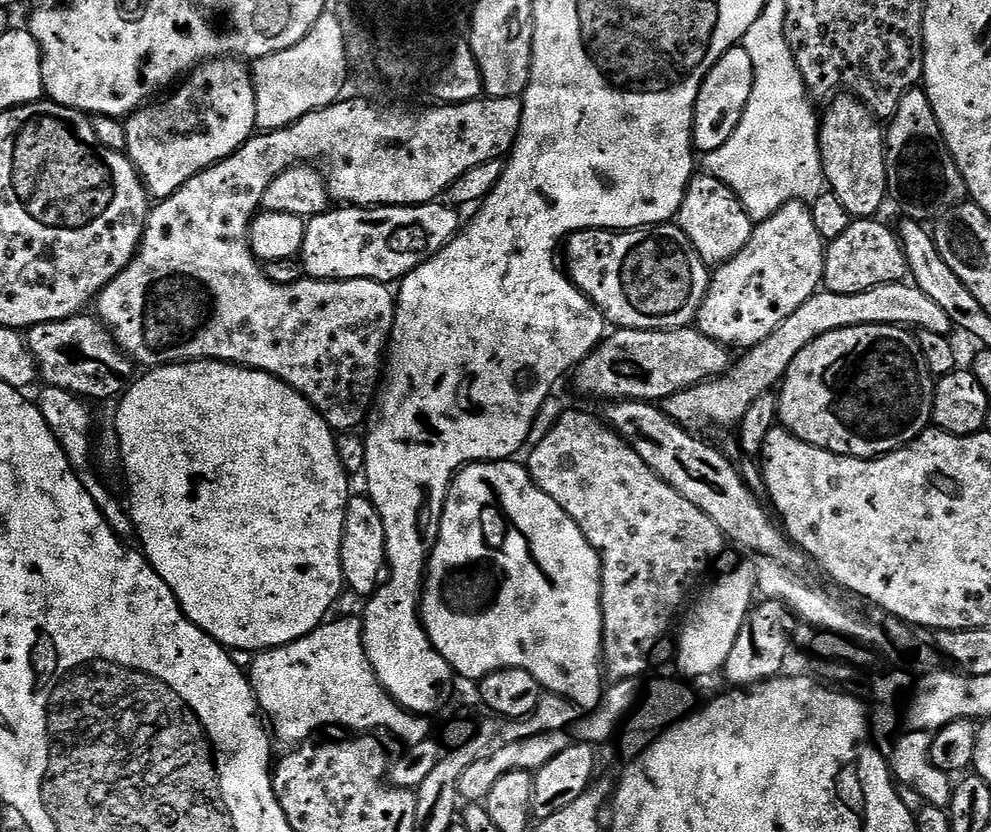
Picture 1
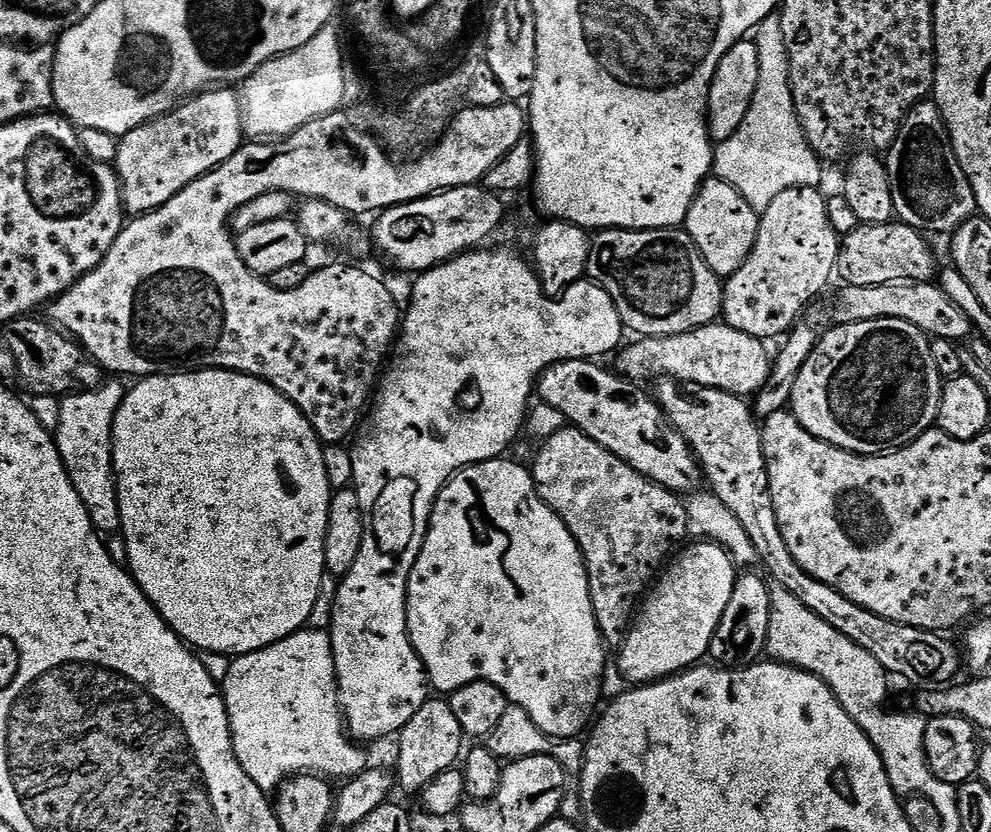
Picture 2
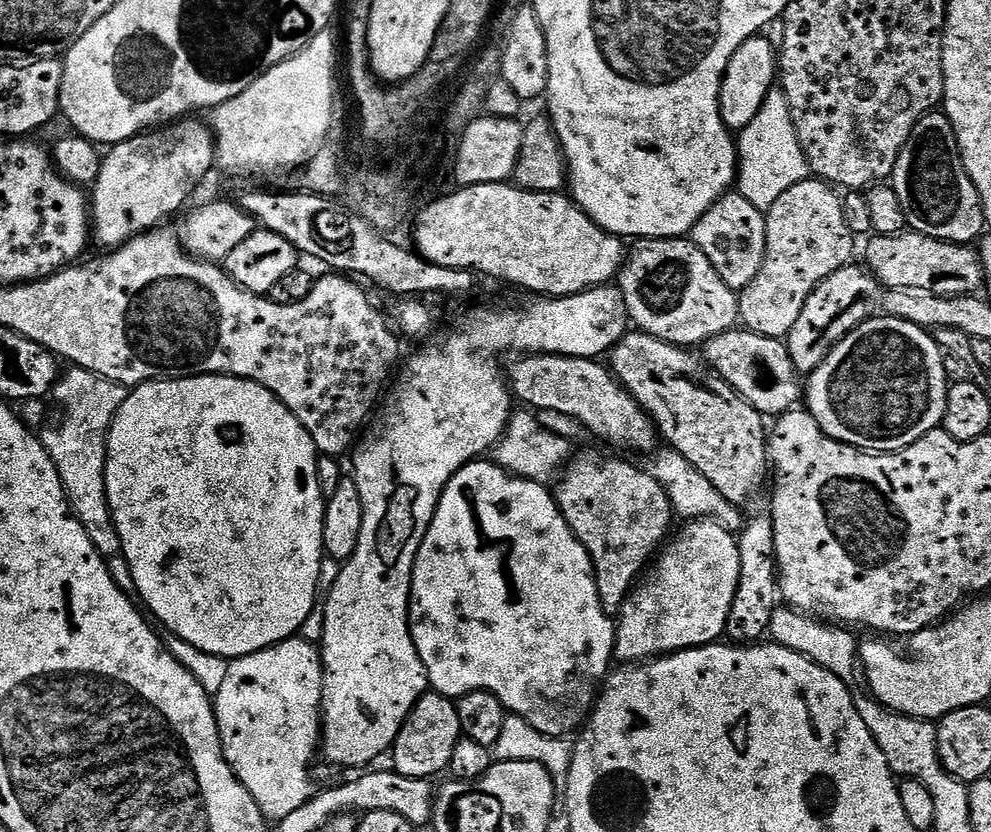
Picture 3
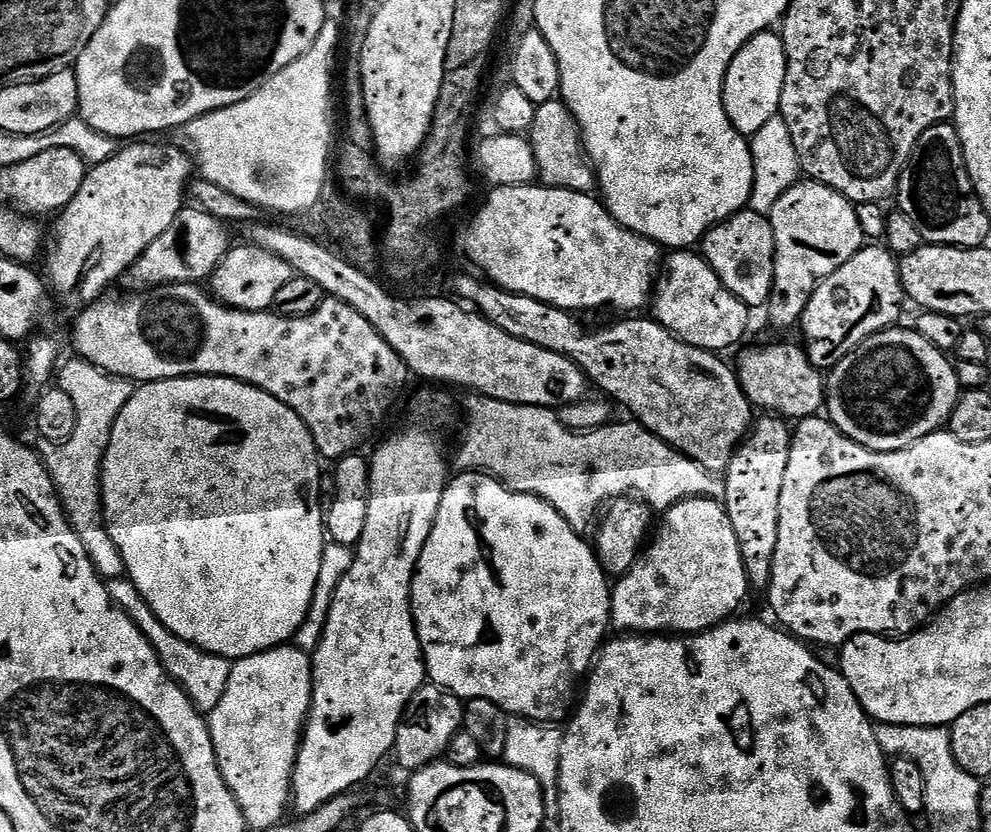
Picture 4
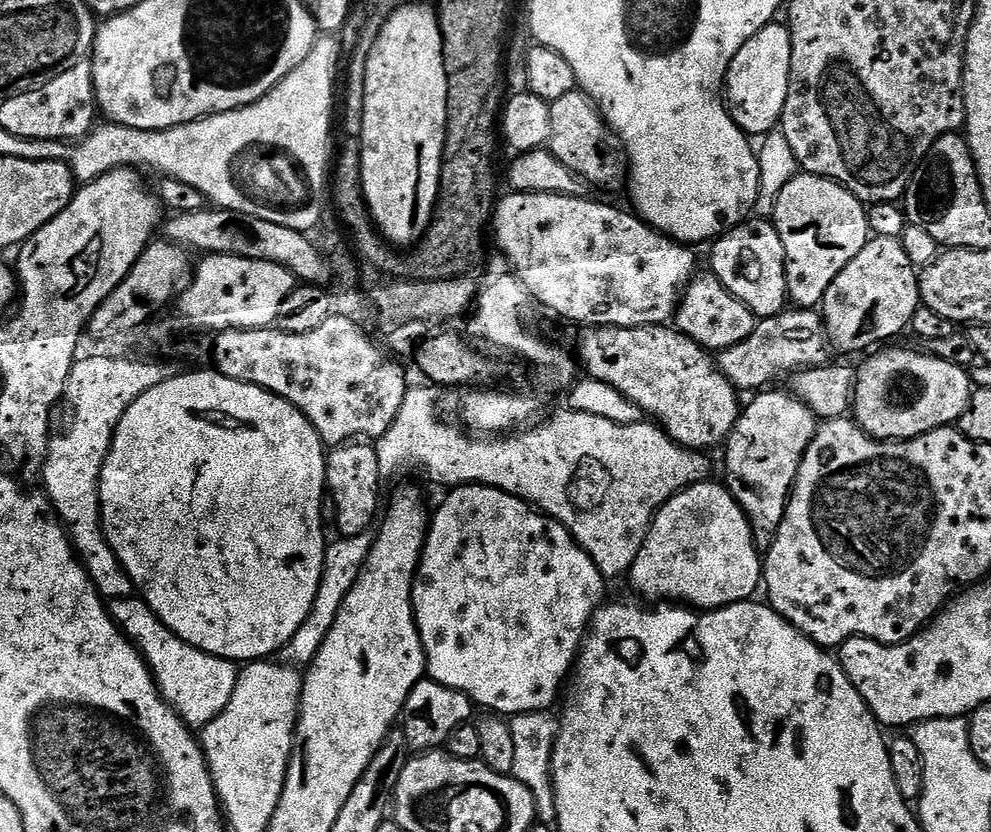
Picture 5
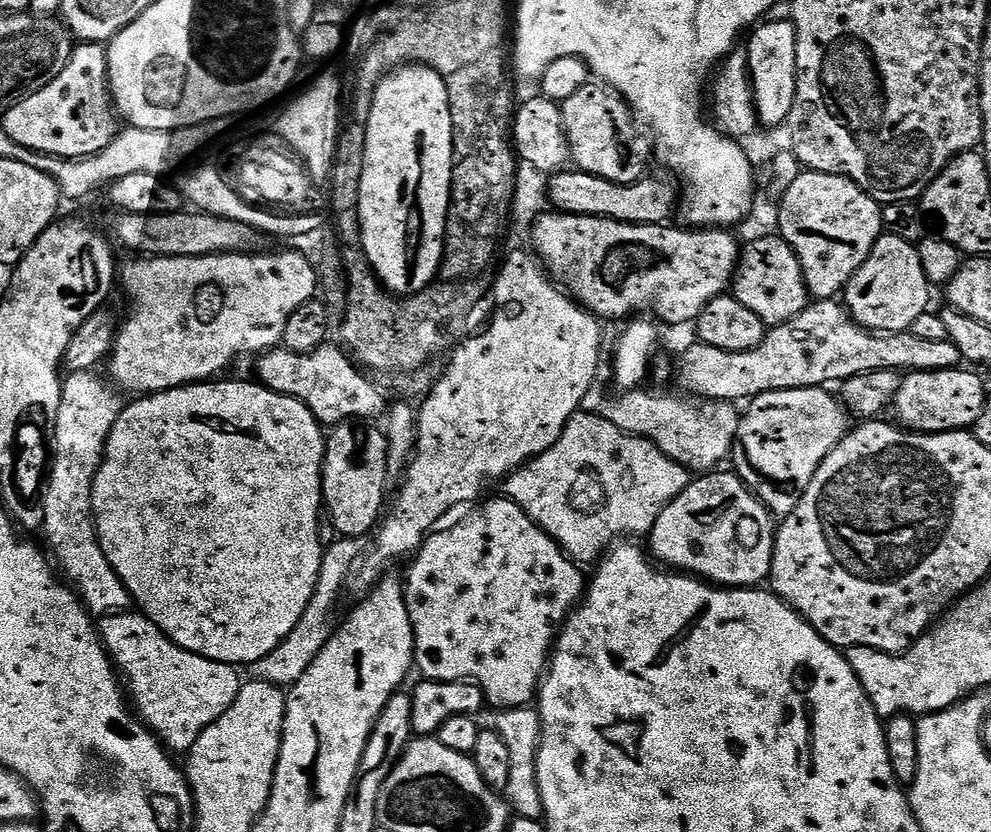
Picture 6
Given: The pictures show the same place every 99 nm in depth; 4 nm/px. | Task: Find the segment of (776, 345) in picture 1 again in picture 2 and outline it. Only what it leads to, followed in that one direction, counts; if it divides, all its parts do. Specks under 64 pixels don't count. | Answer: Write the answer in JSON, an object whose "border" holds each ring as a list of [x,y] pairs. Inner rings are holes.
{"border":[[[899,280],[886,282],[882,286],[844,286],[841,289],[840,301],[836,304],[836,324],[870,322],[874,318],[902,318],[918,326],[918,330],[922,330],[929,338],[937,336],[953,342],[964,342],[973,335],[970,318],[966,318],[966,314],[962,314],[962,310],[958,310],[958,306],[950,302],[950,298],[946,298],[939,283],[927,280]]]}

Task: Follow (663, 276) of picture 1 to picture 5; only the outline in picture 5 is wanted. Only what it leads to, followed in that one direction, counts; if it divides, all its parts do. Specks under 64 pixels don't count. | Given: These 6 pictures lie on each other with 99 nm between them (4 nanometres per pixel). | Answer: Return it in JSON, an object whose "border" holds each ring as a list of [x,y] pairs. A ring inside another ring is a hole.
{"border":[[[711,274],[700,275],[693,275],[680,297],[680,306],[674,317],[676,331],[689,336],[705,350],[723,350],[750,338],[757,326],[758,317],[738,298],[734,298],[734,294],[730,294],[726,286],[722,286],[718,277]]]}

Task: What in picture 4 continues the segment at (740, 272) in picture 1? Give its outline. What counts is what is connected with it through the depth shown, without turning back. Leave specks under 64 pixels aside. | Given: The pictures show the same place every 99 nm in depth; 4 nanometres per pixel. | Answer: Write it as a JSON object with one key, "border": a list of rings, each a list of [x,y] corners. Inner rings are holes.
{"border":[[[796,183],[778,198],[770,219],[774,234],[774,282],[766,313],[774,327],[795,329],[816,287],[834,270],[846,266],[866,241],[862,226],[858,226],[856,205],[825,184]]]}

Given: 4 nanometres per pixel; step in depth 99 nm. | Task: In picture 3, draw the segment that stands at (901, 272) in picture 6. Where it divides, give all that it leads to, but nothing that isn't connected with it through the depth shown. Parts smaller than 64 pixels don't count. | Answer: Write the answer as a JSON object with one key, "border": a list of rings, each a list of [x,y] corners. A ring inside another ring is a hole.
{"border":[[[839,268],[812,291],[810,298],[806,298],[806,306],[802,306],[798,322],[794,322],[786,337],[788,353],[797,373],[812,373],[828,357],[835,344],[846,338],[846,334],[877,315],[882,300],[882,285],[871,272],[860,268]]]}

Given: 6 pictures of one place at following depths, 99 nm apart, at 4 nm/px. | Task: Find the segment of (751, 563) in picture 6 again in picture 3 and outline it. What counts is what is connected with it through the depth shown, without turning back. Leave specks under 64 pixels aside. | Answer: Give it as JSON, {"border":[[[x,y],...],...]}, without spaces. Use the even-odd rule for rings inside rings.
{"border":[[[694,520],[683,527],[663,545],[658,559],[618,609],[614,653],[617,661],[647,662],[687,648],[717,643],[725,635],[734,590],[738,590],[737,537],[712,520]]]}

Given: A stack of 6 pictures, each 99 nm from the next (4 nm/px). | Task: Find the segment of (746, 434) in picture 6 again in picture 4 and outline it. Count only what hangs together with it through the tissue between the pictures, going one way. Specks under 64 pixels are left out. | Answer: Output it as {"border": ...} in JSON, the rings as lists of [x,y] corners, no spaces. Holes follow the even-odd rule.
{"border":[[[779,415],[757,419],[743,444],[734,454],[728,471],[723,473],[722,503],[728,511],[730,526],[738,537],[742,562],[746,566],[749,589],[767,589],[774,566],[774,550],[778,550],[778,510],[782,502],[782,482],[786,478],[786,462],[790,460],[793,429],[787,428]],[[784,423],[784,424],[783,424]]]}

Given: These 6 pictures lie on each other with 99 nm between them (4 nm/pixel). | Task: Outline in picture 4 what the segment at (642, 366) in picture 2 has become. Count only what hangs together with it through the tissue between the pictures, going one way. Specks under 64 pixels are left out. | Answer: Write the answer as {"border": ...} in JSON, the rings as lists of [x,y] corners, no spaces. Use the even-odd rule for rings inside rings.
{"border":[[[768,344],[765,348],[752,348],[740,356],[738,367],[740,384],[744,395],[757,409],[768,408],[769,413],[781,417],[793,416],[799,422],[809,416],[815,416],[826,404],[826,380],[821,369],[808,360],[803,347],[792,344]]]}

